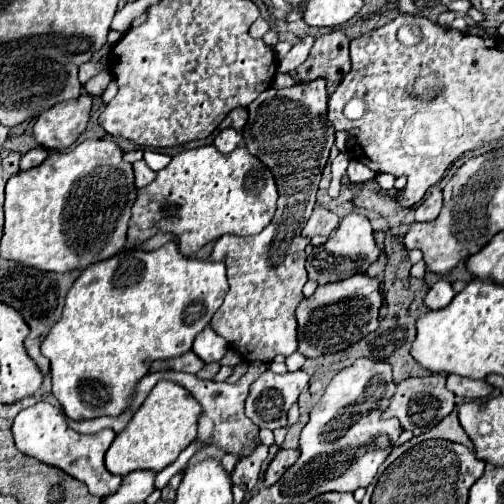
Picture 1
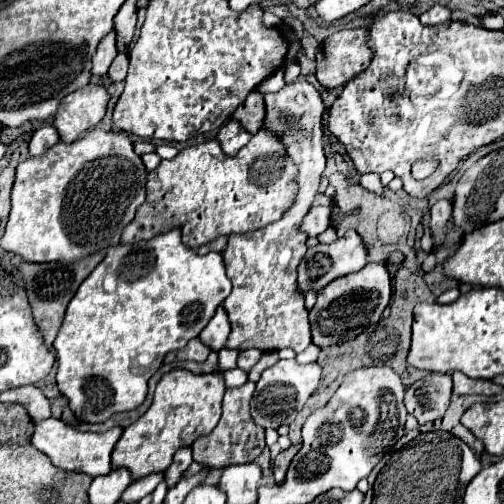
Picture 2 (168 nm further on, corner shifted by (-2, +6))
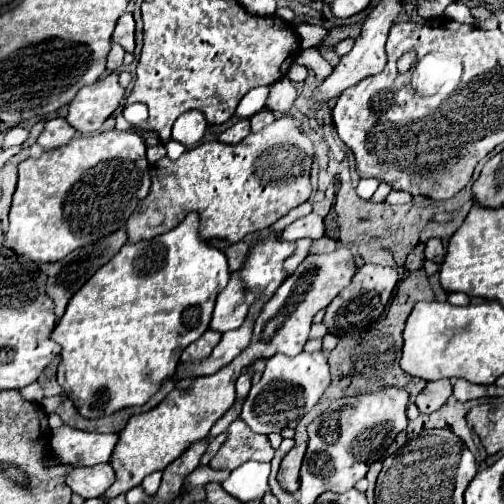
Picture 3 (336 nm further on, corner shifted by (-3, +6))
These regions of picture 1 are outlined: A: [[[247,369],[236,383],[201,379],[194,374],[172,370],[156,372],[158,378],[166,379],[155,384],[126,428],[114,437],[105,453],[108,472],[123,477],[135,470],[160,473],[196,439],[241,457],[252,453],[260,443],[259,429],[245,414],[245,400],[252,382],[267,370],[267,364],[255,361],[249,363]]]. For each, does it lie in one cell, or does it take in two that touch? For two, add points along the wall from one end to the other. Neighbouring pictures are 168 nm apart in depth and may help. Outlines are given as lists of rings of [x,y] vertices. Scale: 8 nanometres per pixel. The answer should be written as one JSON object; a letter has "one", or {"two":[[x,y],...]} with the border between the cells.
{"A":{"two":[[165,380],[169,379],[181,385],[199,404],[200,412],[196,420],[197,438]]}}

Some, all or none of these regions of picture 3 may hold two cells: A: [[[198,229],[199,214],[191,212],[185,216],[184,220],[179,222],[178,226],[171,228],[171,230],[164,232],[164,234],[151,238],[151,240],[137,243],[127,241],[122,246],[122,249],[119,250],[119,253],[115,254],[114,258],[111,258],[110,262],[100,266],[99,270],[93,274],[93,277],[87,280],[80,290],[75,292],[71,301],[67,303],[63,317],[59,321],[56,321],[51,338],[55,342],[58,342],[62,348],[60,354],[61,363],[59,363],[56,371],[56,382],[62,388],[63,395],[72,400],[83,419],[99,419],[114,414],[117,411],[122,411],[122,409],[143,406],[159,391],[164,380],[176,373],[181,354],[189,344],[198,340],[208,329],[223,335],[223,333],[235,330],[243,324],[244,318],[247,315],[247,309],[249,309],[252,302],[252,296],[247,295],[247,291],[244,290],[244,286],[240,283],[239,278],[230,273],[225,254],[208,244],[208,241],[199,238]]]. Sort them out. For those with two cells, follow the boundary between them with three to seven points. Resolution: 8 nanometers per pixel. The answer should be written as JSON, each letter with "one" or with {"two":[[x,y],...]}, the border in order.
{"A":{"two":[[233,274],[215,298],[209,320],[209,328]]}}

